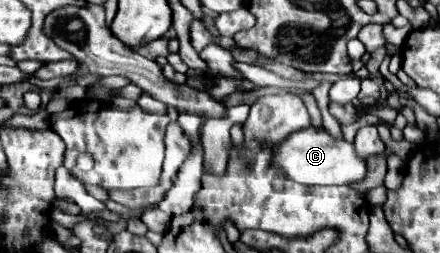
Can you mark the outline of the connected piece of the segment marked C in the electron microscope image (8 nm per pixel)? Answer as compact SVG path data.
M314 127L292 133L282 145L274 147L274 161L292 181L304 185L352 185L366 177L366 159L356 153L352 143L334 139L328 131Z

